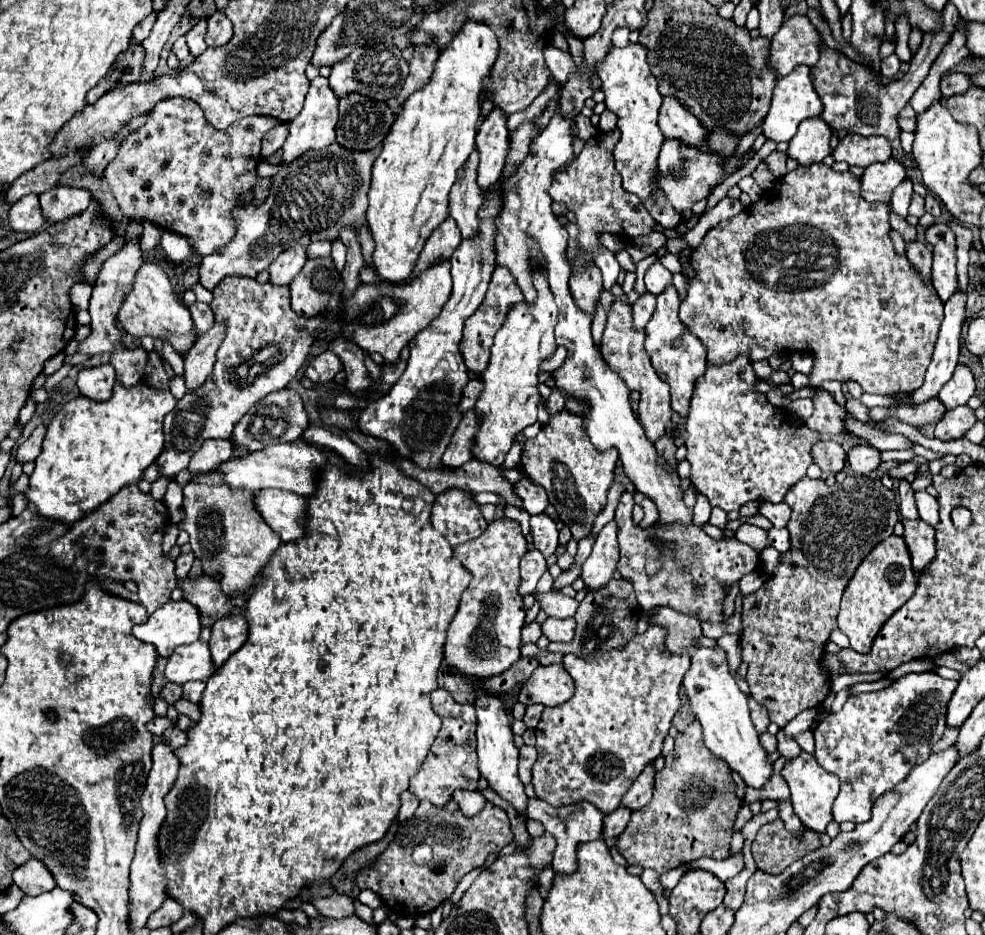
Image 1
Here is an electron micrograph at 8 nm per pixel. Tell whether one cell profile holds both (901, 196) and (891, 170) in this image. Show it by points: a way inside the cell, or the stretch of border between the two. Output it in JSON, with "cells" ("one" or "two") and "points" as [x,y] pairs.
{"cells":"two","points":[[890,204],[891,196],[894,192],[894,189],[900,186],[900,183],[904,181],[908,174]]}

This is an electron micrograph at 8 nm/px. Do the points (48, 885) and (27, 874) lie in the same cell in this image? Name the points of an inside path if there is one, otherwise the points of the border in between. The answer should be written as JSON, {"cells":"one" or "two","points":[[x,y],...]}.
{"cells":"one","points":[[37,881]]}

